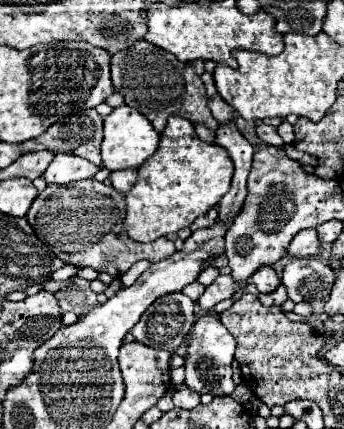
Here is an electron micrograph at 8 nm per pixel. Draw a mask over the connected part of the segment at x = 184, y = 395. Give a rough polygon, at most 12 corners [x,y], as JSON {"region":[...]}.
{"region":[[177,390],[173,404],[177,408],[195,408],[201,394],[195,390]]}

